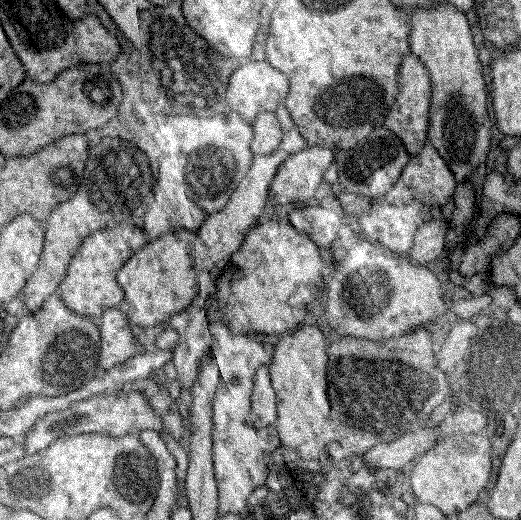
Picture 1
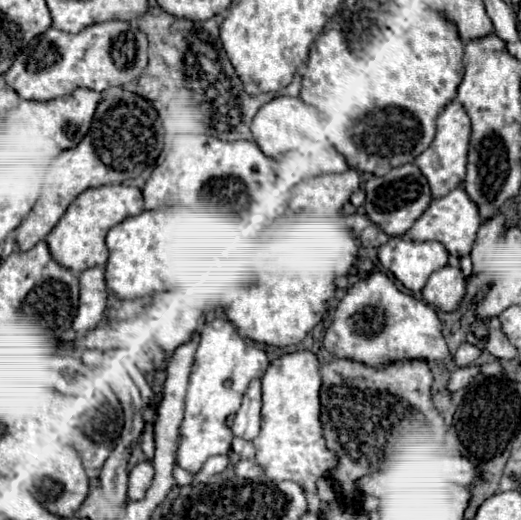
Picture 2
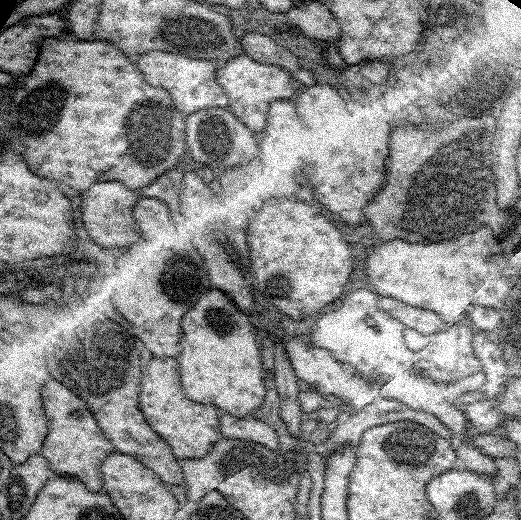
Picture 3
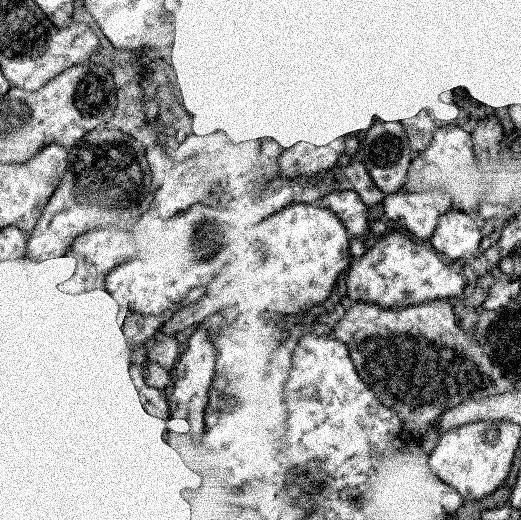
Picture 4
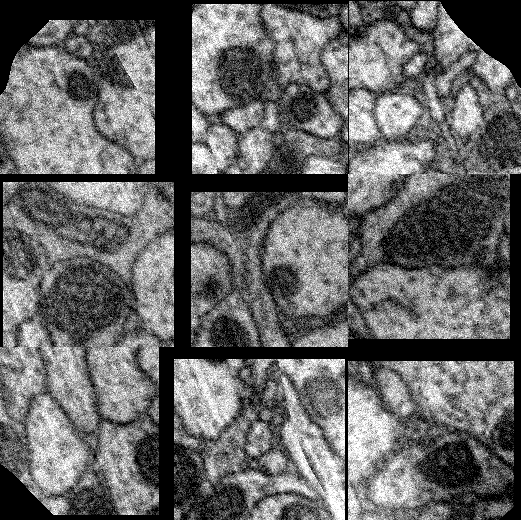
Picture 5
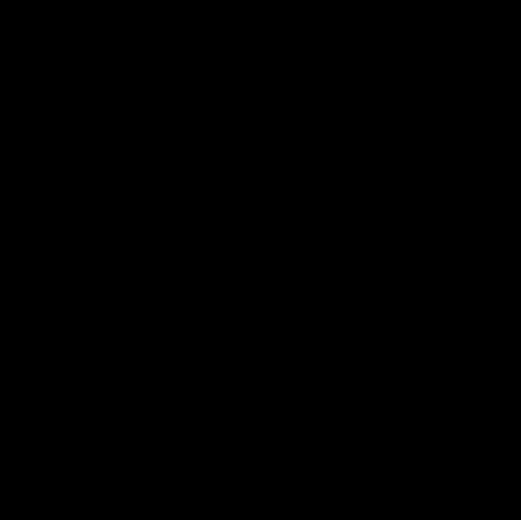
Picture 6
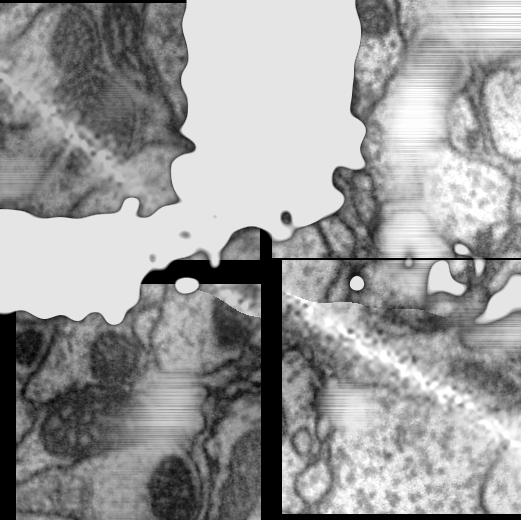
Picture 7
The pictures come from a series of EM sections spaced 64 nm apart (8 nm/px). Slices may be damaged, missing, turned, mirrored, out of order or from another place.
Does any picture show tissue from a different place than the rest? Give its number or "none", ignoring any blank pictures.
none

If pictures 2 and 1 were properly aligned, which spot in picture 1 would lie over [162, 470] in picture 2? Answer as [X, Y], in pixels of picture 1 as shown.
[203, 516]

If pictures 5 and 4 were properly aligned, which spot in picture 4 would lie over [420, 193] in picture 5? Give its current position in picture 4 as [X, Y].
[422, 324]

